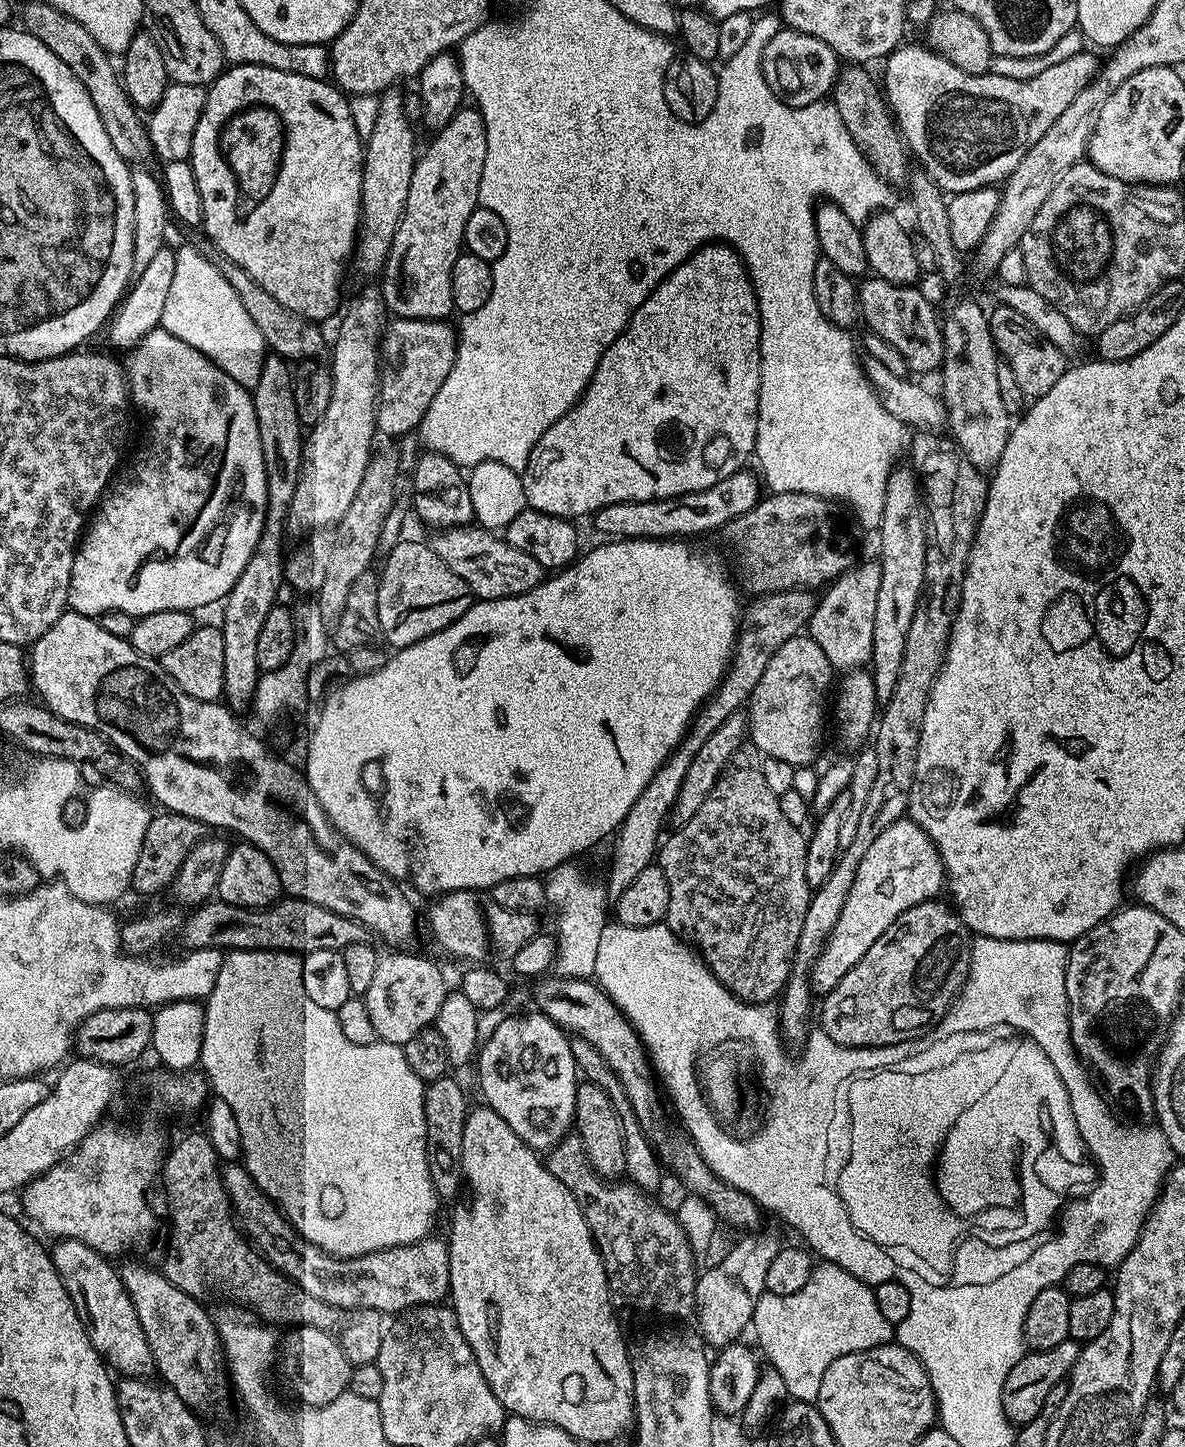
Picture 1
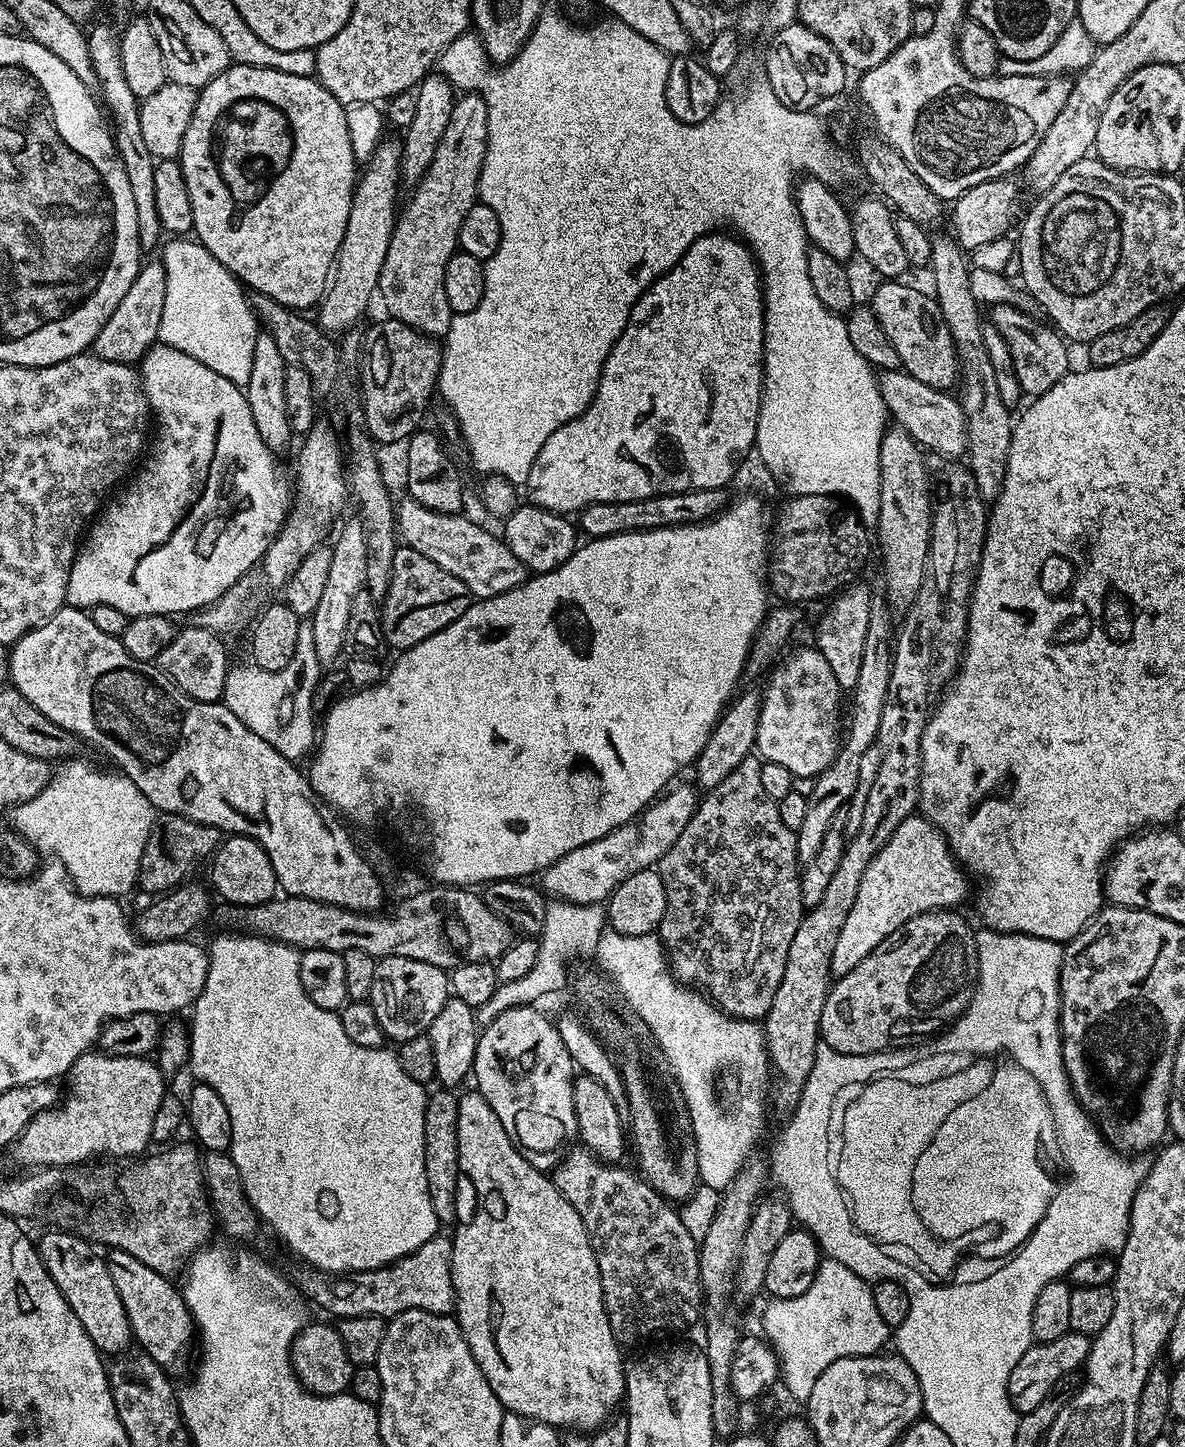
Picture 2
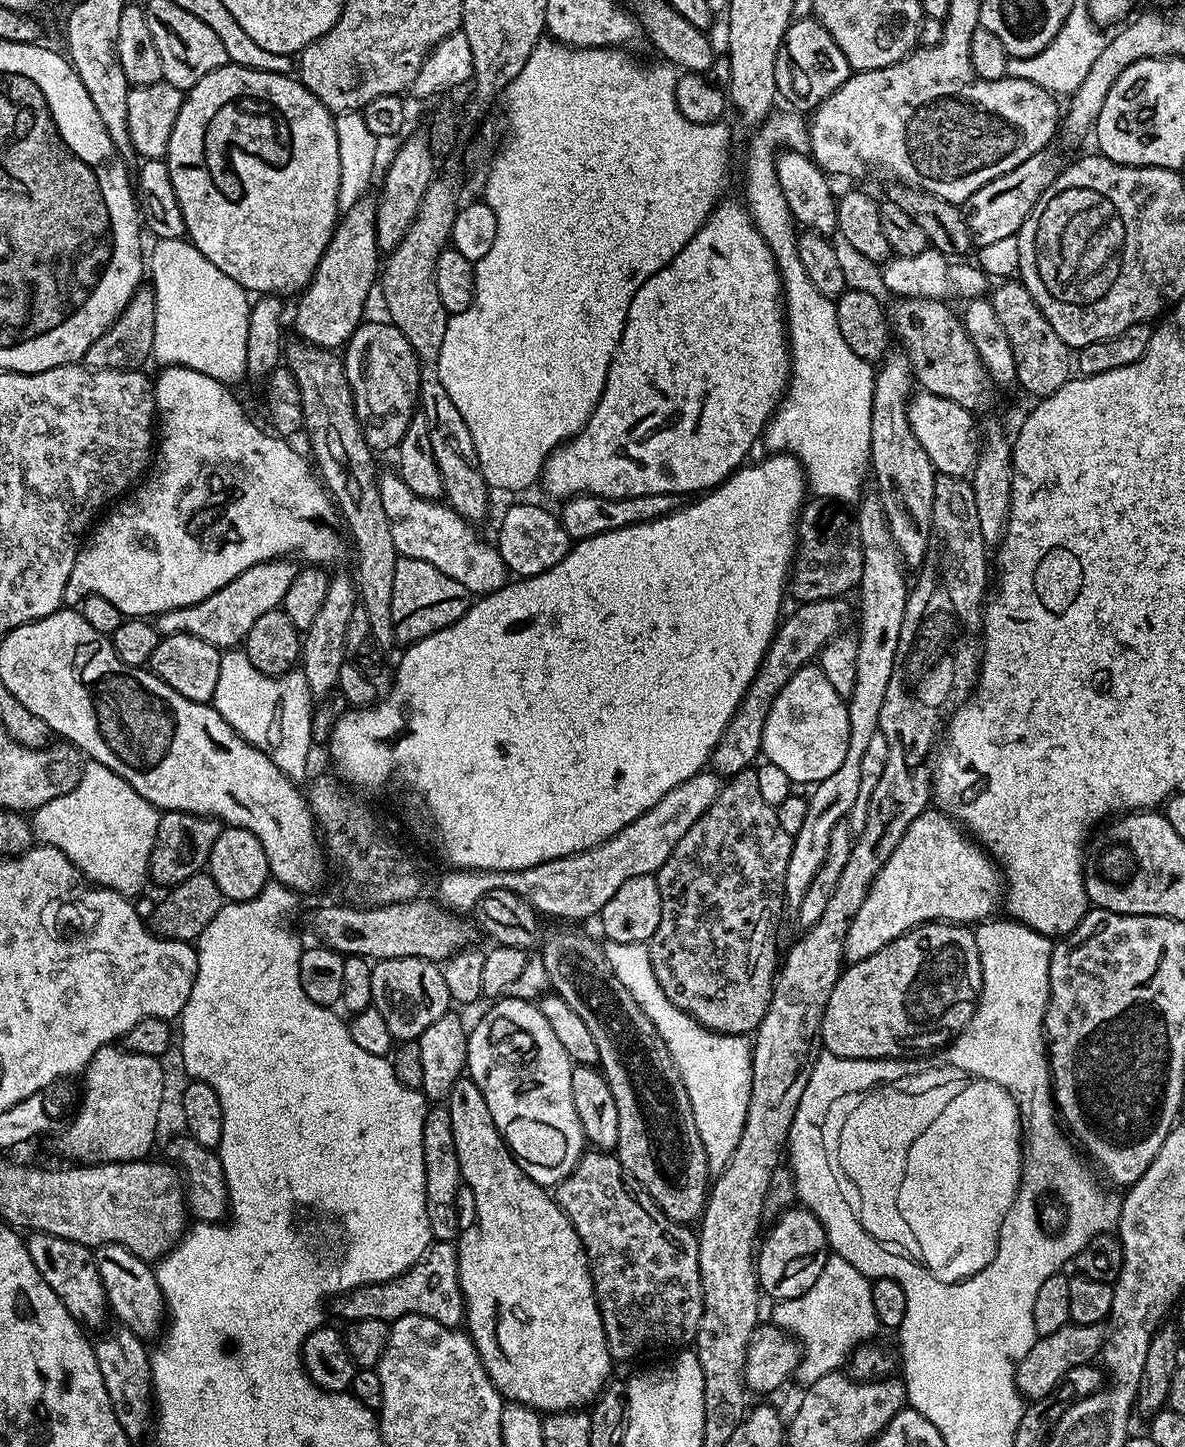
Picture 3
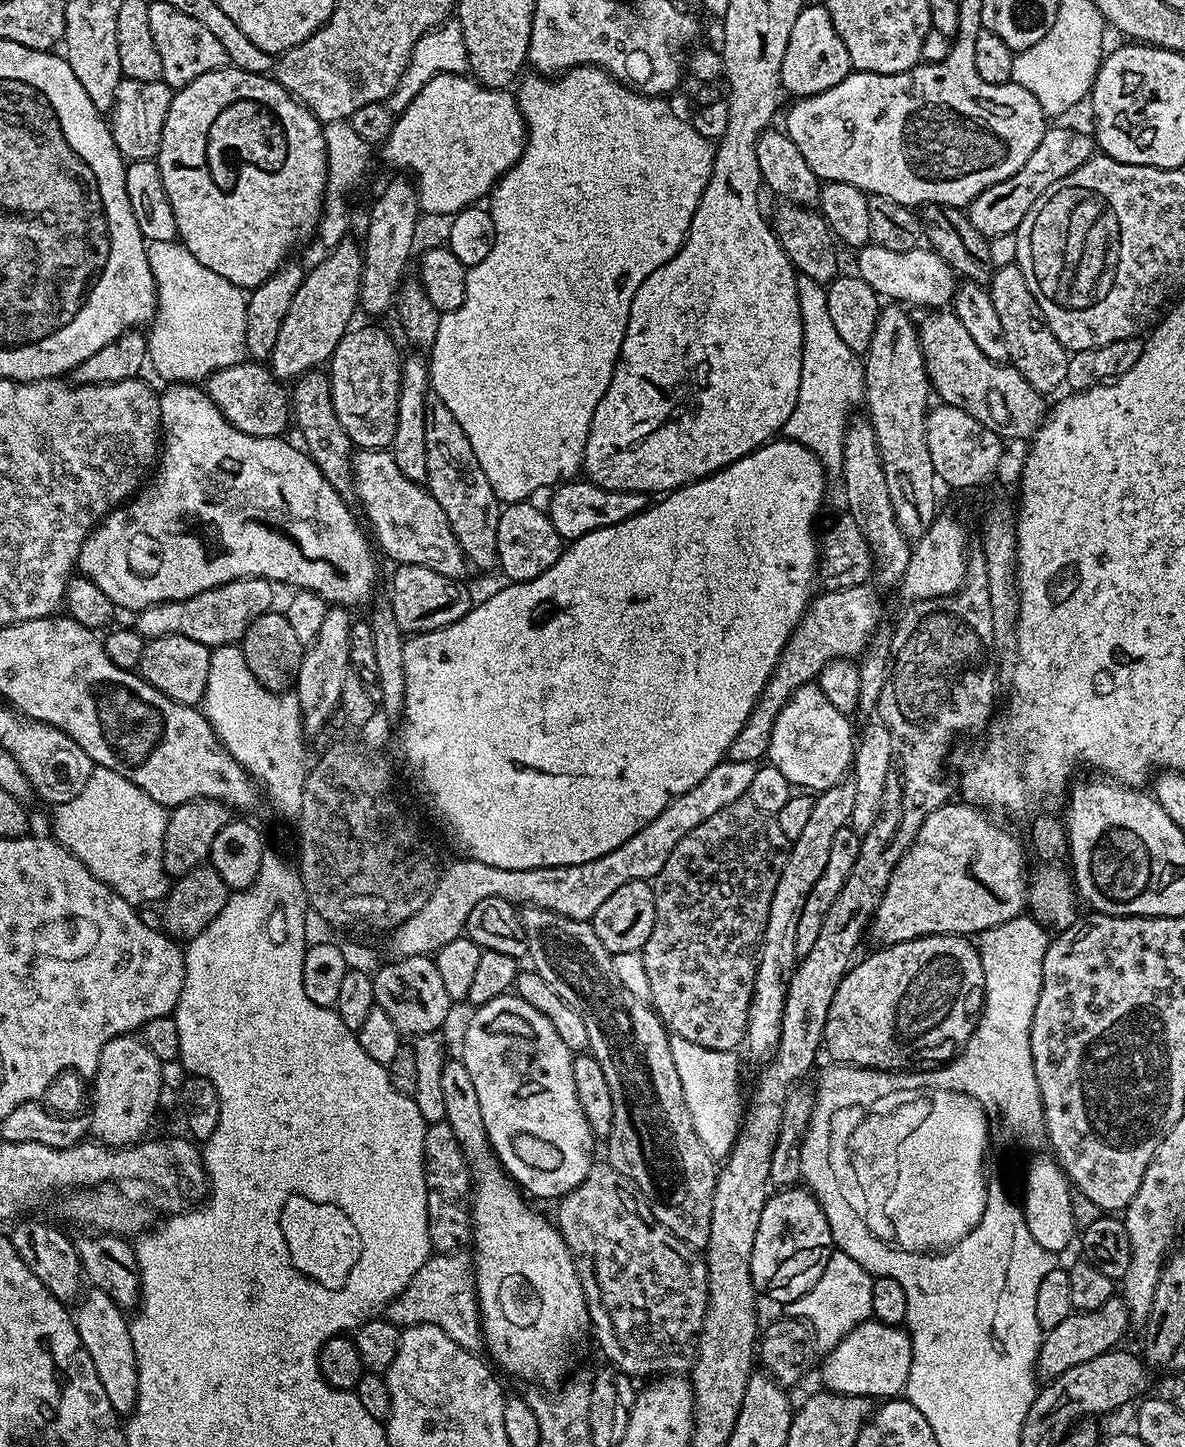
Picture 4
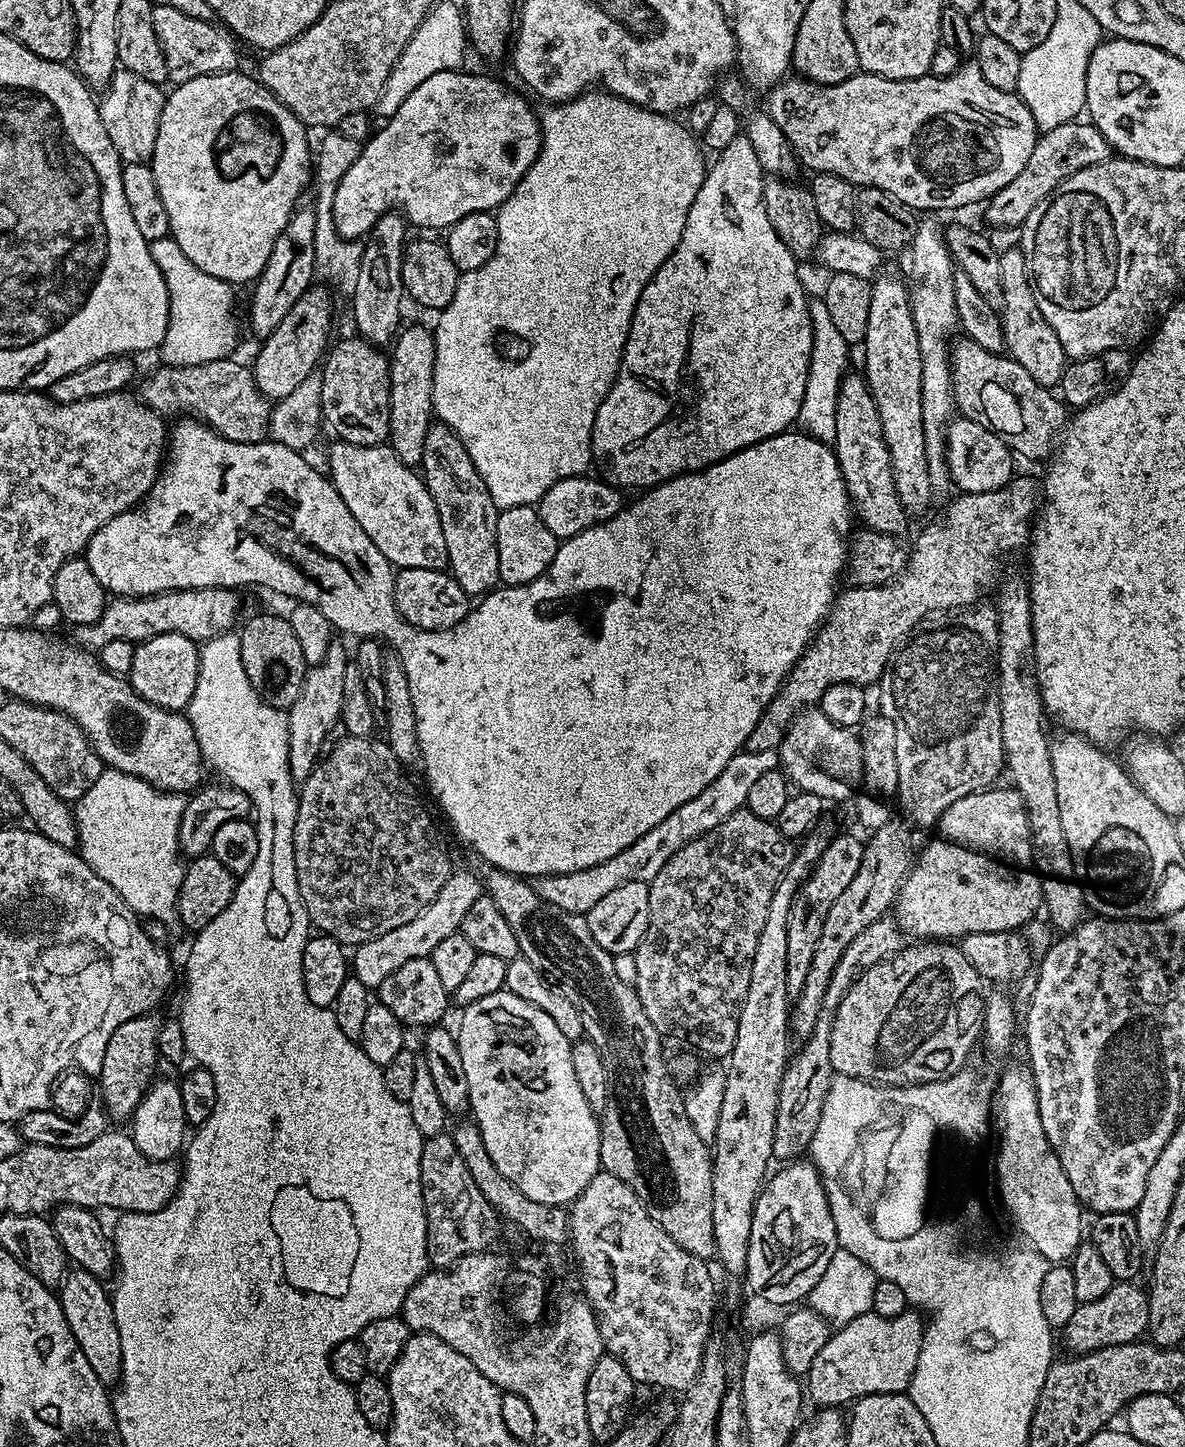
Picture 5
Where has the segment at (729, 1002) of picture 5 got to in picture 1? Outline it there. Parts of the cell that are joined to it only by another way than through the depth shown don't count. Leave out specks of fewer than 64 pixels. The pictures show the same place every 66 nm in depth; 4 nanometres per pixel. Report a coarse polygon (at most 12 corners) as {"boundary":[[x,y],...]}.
{"boundary":[[746,742],[658,848],[668,928],[737,998],[788,985],[805,833]]}

